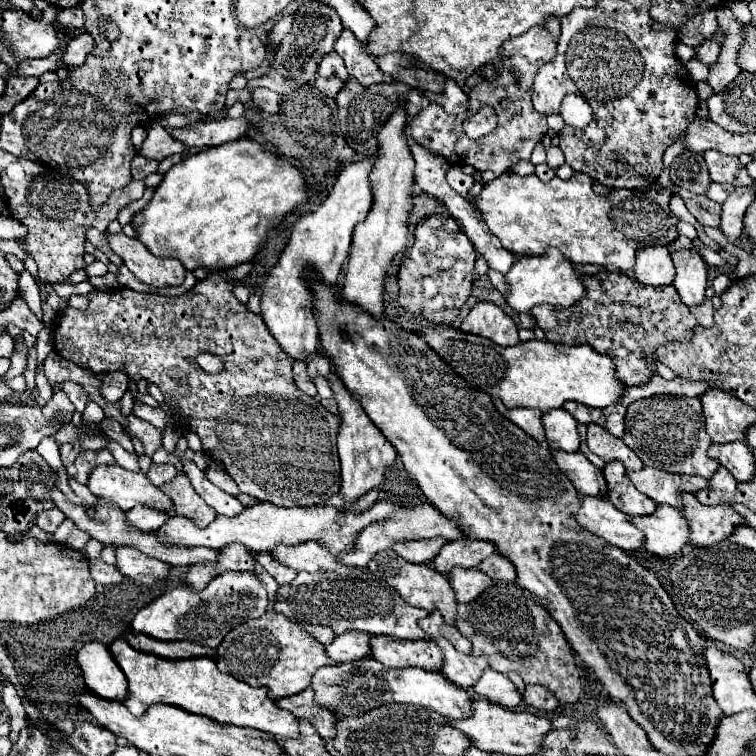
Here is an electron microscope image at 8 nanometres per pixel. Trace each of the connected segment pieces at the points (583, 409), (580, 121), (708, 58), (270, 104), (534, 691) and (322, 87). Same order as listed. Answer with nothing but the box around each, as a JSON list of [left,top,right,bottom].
[[563,401,605,425],[559,95,591,127],[695,39,719,65],[251,87,279,113],[523,685,559,713],[315,77,345,97]]

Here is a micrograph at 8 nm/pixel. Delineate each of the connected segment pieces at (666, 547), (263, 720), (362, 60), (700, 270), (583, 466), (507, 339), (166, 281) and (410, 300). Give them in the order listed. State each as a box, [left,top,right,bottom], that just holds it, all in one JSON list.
[[629,505,689,557],[109,639,299,737],[335,29,391,87],[673,249,707,307],[553,451,607,497],[461,301,519,347],[107,233,187,289],[399,215,477,325]]

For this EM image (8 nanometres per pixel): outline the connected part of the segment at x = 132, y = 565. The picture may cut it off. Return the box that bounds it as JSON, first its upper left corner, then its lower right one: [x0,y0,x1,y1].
[115,547,169,585]

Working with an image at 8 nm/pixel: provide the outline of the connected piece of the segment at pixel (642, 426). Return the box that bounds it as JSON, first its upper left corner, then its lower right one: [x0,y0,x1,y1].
[623,397,719,479]

